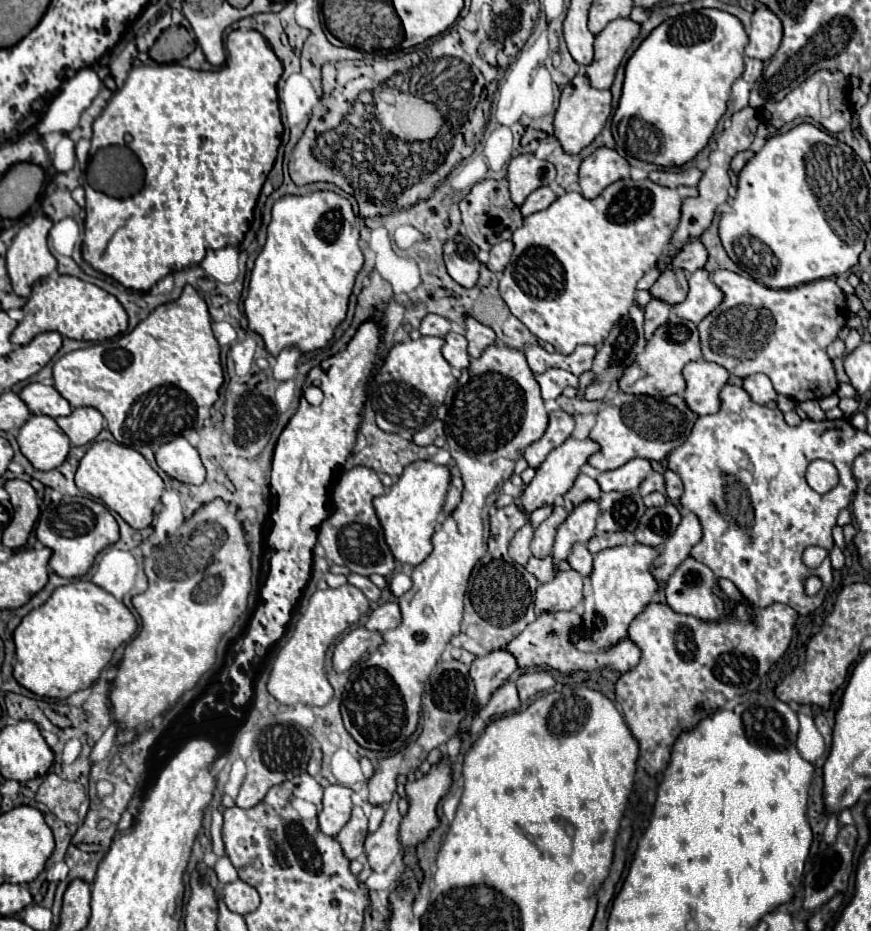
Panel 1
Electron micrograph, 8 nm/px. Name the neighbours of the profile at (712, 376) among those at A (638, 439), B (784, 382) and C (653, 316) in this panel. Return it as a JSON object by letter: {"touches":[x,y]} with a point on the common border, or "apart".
{"A":{"touches":[689,407]},"B":{"touches":[716,363]},"C":"apart"}

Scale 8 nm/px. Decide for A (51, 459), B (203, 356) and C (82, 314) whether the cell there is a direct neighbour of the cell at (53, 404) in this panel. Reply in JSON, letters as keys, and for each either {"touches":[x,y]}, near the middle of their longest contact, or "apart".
{"A":{"touches":[43,414]},"B":{"touches":[62,396]},"C":"apart"}

